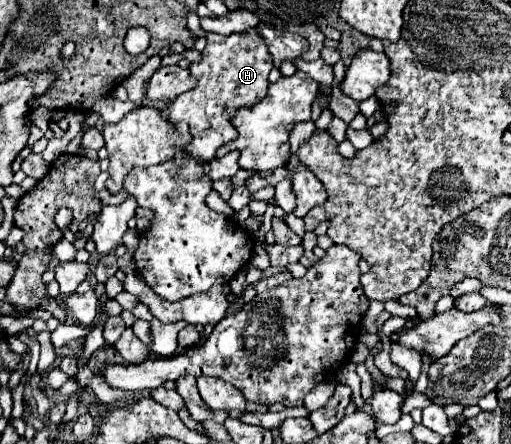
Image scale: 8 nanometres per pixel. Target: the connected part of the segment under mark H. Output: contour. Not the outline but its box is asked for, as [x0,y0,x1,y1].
[166,26,272,162]

